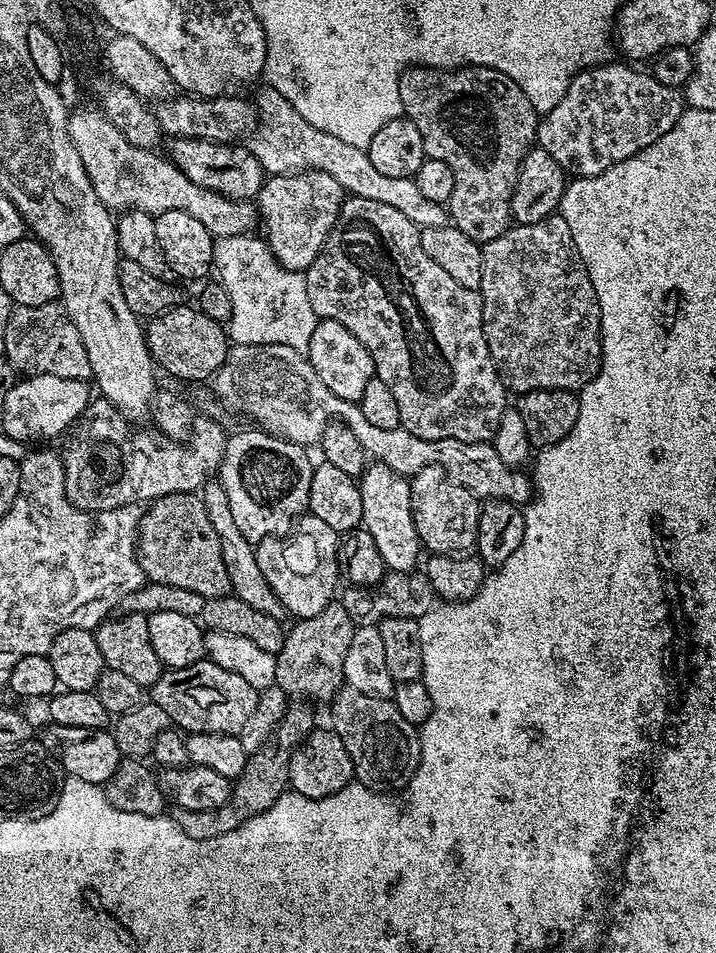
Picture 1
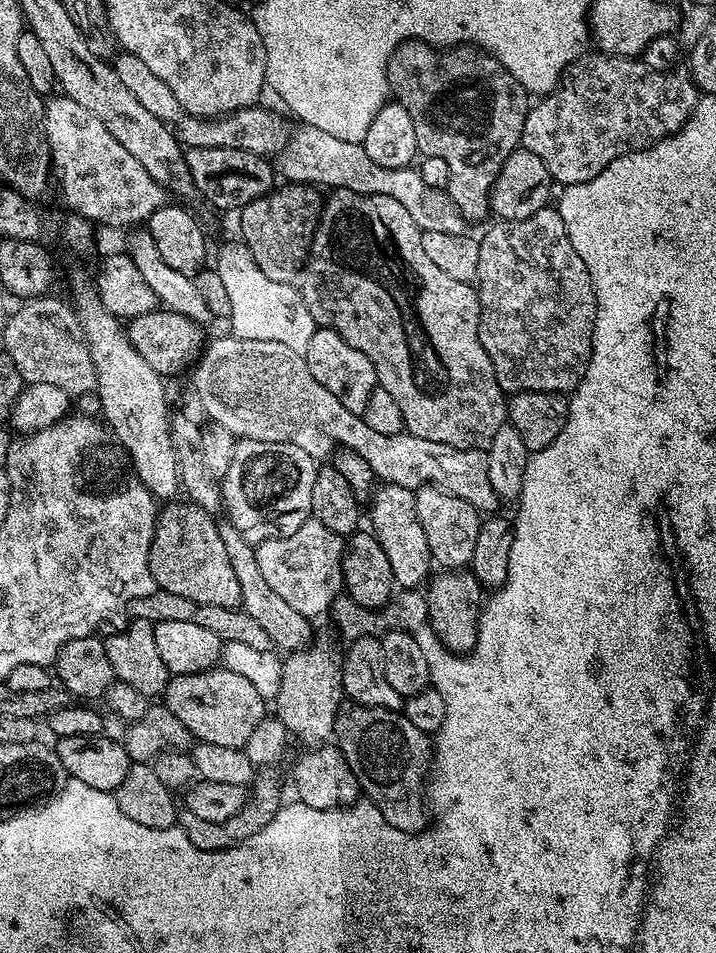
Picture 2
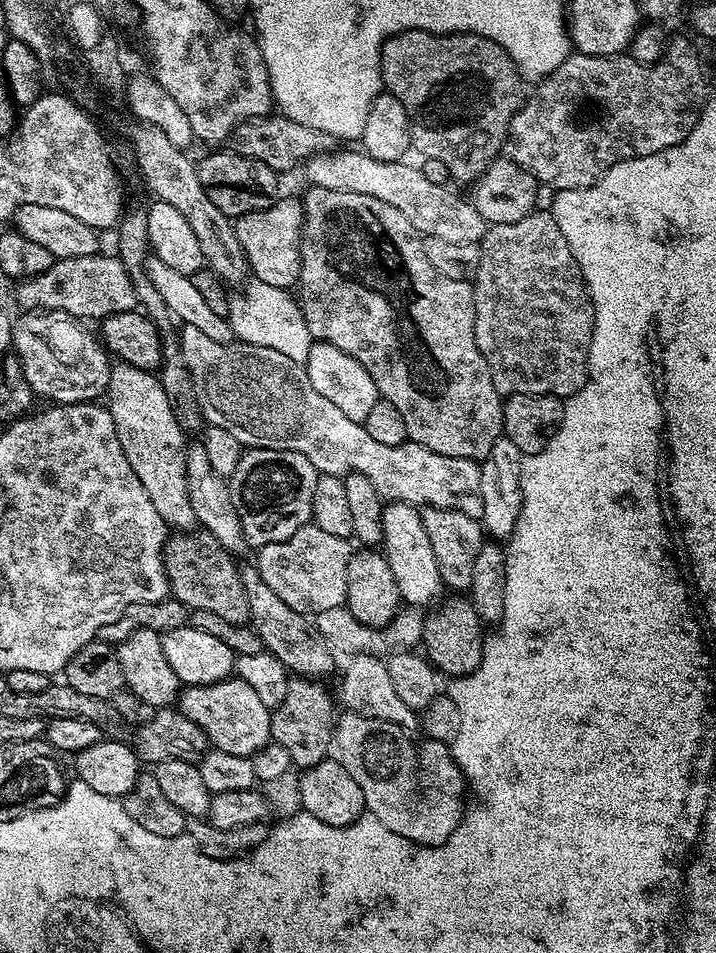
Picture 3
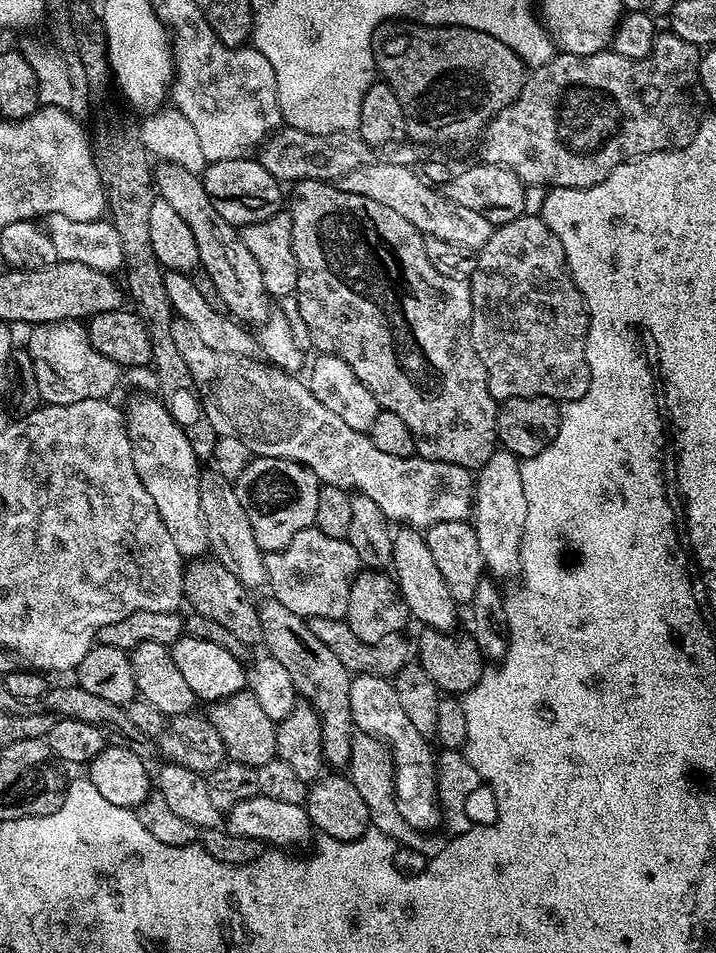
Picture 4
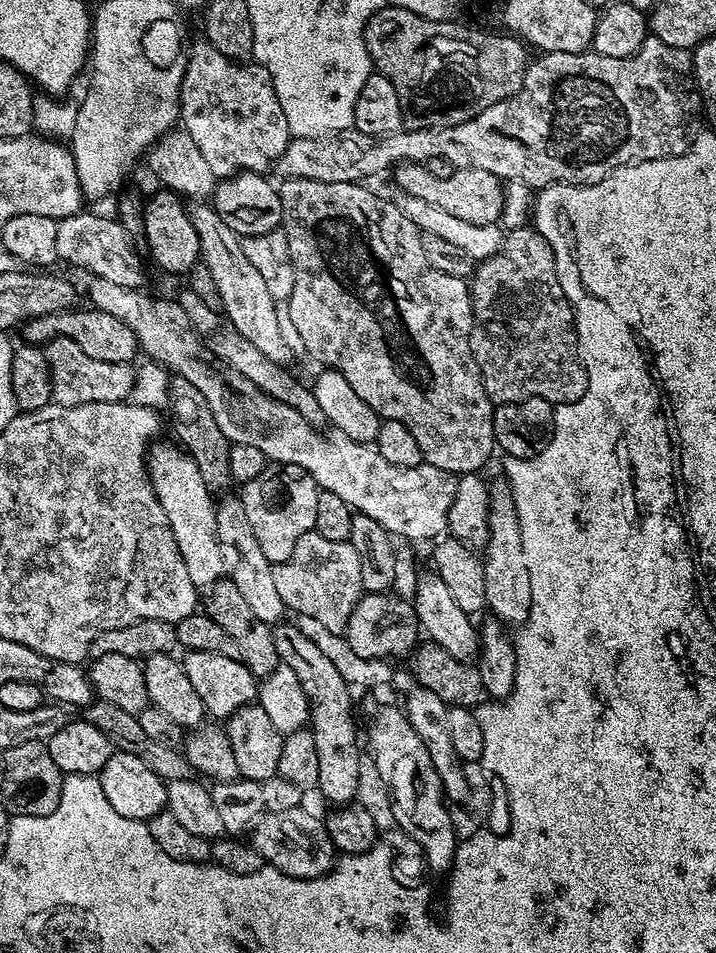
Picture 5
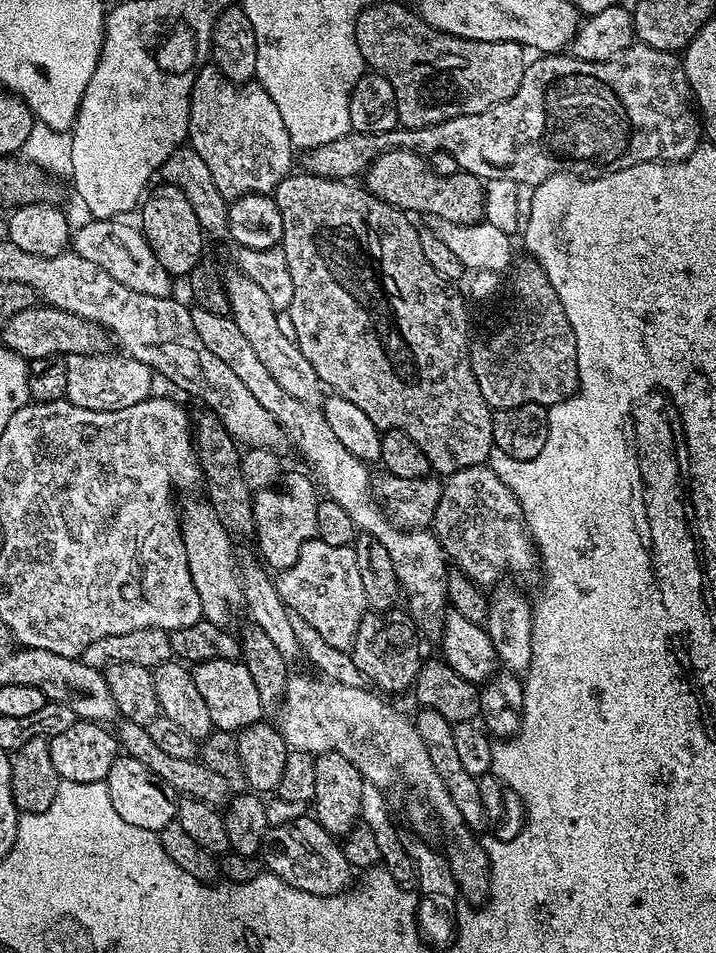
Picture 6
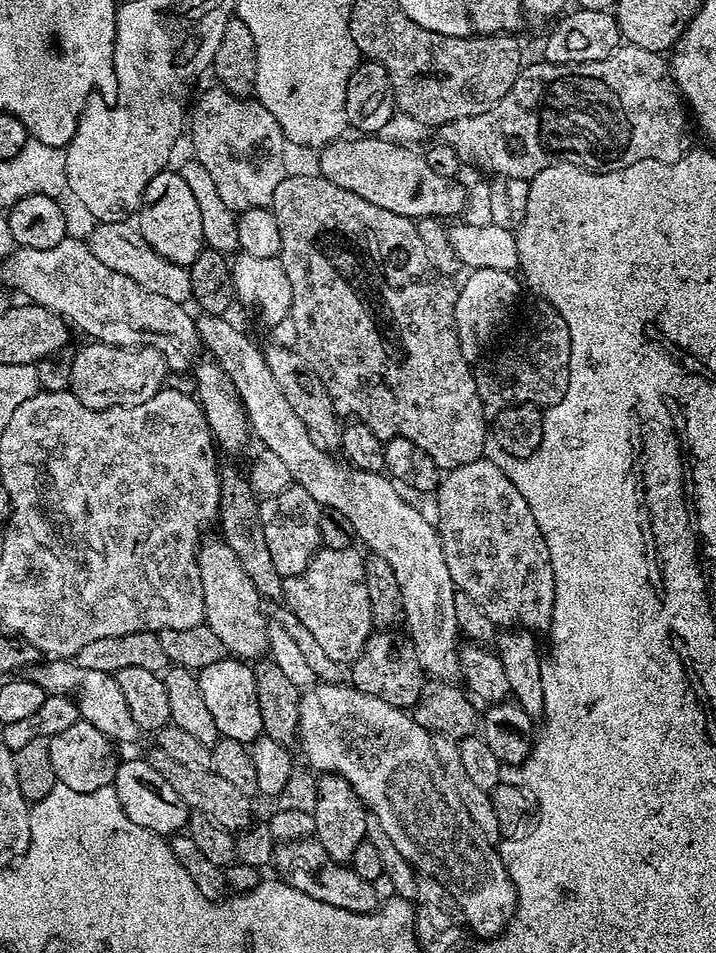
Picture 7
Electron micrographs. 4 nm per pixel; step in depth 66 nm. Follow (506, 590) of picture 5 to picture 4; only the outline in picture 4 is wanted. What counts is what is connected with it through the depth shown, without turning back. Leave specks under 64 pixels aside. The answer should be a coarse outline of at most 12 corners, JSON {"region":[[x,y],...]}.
{"region":[[497,450],[474,476],[470,523],[493,577],[520,566],[526,490]]}

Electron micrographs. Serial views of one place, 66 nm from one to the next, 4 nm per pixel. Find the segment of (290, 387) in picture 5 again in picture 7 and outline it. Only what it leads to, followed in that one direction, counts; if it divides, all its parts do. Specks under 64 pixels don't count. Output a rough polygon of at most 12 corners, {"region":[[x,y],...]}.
{"region":[[197,315],[253,437],[390,562],[429,677],[456,682],[458,591],[436,525],[387,475],[314,446],[261,345]]}

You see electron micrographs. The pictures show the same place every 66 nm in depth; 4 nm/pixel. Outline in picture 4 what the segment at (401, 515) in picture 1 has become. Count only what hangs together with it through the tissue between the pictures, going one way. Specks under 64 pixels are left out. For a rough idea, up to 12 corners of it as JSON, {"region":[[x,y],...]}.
{"region":[[395,529],[390,568],[413,621],[455,629],[458,611],[425,533]]}

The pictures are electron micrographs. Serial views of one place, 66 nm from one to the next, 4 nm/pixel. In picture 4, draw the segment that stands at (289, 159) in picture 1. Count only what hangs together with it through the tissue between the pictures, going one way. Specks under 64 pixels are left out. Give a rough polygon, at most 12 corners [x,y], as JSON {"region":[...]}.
{"region":[[415,167],[350,170],[338,187],[402,214],[424,236],[479,250],[493,224]]}

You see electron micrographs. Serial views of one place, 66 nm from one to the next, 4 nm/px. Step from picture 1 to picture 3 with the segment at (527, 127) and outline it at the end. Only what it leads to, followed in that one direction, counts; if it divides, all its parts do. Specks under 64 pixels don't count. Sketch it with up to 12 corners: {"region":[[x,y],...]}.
{"region":[[408,28],[380,78],[412,148],[475,182],[526,81],[473,32]]}

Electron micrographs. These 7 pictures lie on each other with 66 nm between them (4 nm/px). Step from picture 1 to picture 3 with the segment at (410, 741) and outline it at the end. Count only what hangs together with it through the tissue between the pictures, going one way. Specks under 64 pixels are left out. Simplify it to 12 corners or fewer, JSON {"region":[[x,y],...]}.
{"region":[[344,710],[334,752],[367,815],[411,844],[466,811],[451,747]]}

